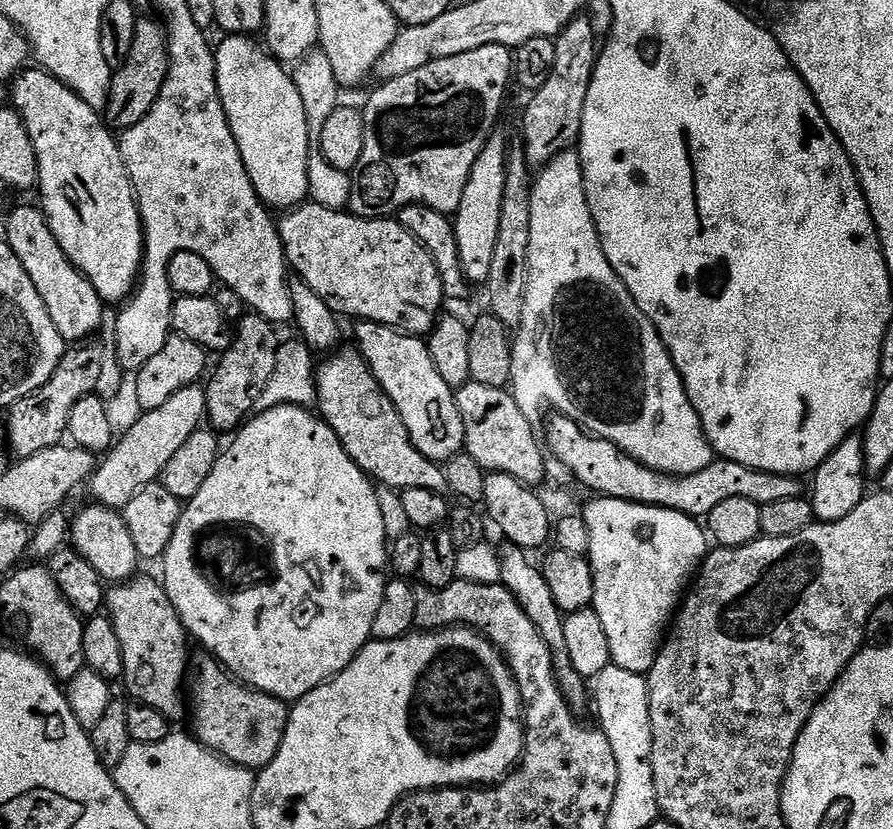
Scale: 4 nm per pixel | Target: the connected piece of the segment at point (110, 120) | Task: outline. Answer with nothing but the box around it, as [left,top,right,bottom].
[102,19,168,130]

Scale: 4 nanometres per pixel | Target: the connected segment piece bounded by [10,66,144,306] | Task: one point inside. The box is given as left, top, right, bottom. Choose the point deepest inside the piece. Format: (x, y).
(86, 195)

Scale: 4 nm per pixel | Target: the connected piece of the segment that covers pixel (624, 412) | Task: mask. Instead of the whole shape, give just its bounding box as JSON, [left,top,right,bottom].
[510,150,714,476]

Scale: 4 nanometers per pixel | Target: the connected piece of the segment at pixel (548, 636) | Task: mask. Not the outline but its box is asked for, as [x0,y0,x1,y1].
[499,543,590,710]

